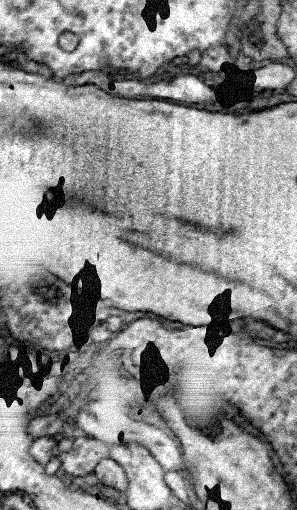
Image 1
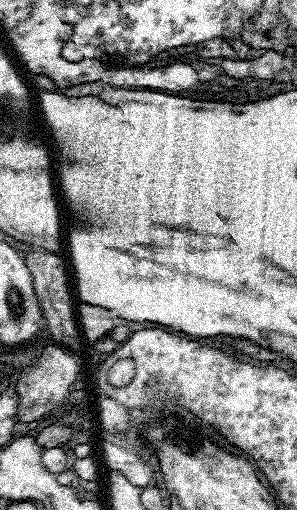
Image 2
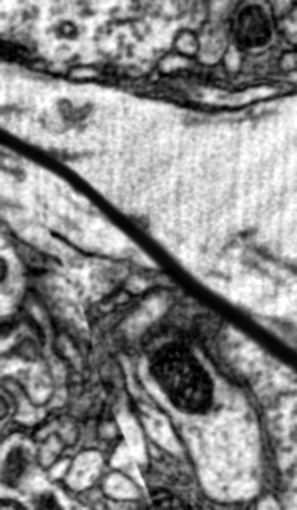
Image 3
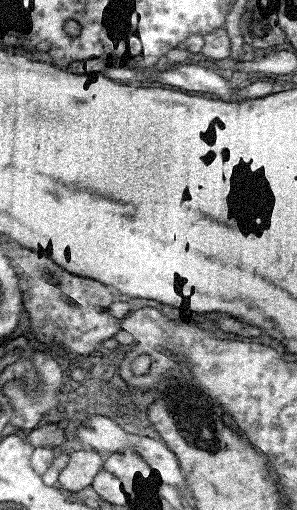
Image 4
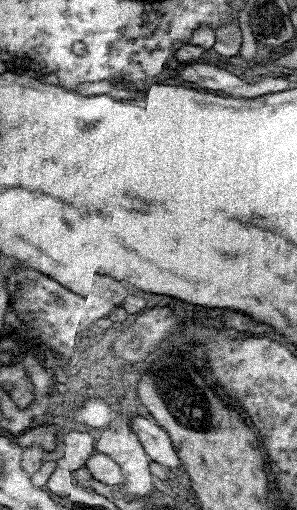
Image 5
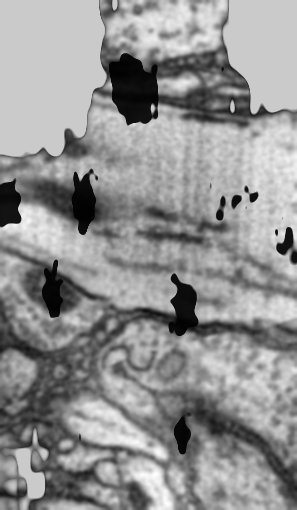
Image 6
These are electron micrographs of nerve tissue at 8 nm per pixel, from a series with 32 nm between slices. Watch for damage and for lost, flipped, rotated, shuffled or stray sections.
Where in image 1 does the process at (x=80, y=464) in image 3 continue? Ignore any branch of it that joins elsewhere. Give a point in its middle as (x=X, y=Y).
(x=82, y=461)

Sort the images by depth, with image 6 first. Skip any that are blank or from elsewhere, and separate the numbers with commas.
6, 2, 1, 4, 5, 3

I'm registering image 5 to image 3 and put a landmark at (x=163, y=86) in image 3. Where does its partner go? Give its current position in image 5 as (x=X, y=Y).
(x=181, y=75)

